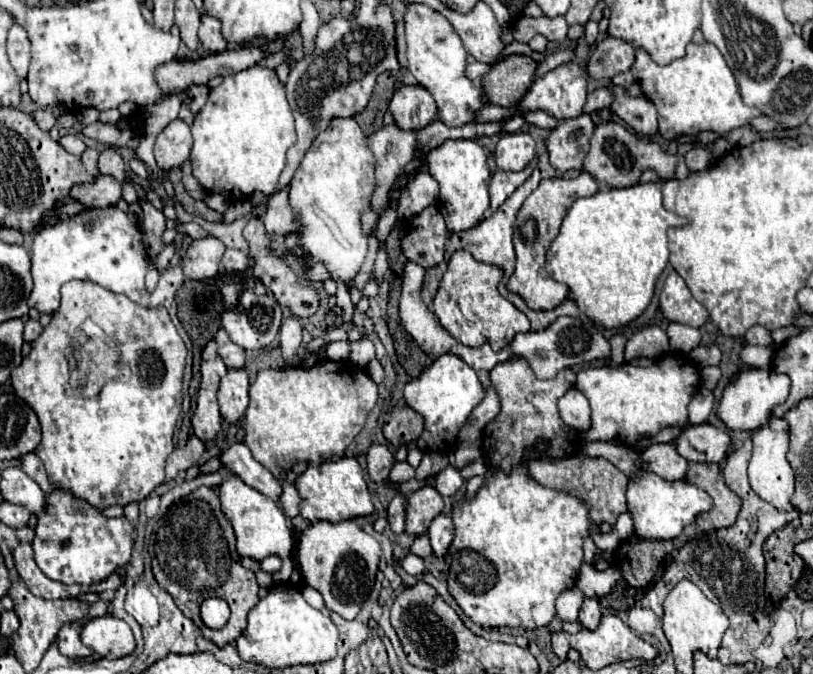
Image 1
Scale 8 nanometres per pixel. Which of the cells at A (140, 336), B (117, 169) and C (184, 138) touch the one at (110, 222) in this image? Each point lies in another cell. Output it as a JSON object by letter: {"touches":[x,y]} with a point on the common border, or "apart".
{"A":{"touches":[95,285]},"B":"apart","C":"apart"}

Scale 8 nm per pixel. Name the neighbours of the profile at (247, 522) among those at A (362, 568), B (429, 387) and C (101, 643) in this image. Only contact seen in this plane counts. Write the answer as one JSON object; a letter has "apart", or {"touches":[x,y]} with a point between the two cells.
{"A":{"touches":[293,552]},"B":"apart","C":"apart"}

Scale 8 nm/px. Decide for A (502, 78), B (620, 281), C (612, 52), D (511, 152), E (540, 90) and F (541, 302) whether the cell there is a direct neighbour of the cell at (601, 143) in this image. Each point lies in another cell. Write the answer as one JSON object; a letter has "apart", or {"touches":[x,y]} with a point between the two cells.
{"A":"apart","B":{"touches":[624,187]},"C":"apart","D":"apart","E":"apart","F":{"touches":[591,175]}}

